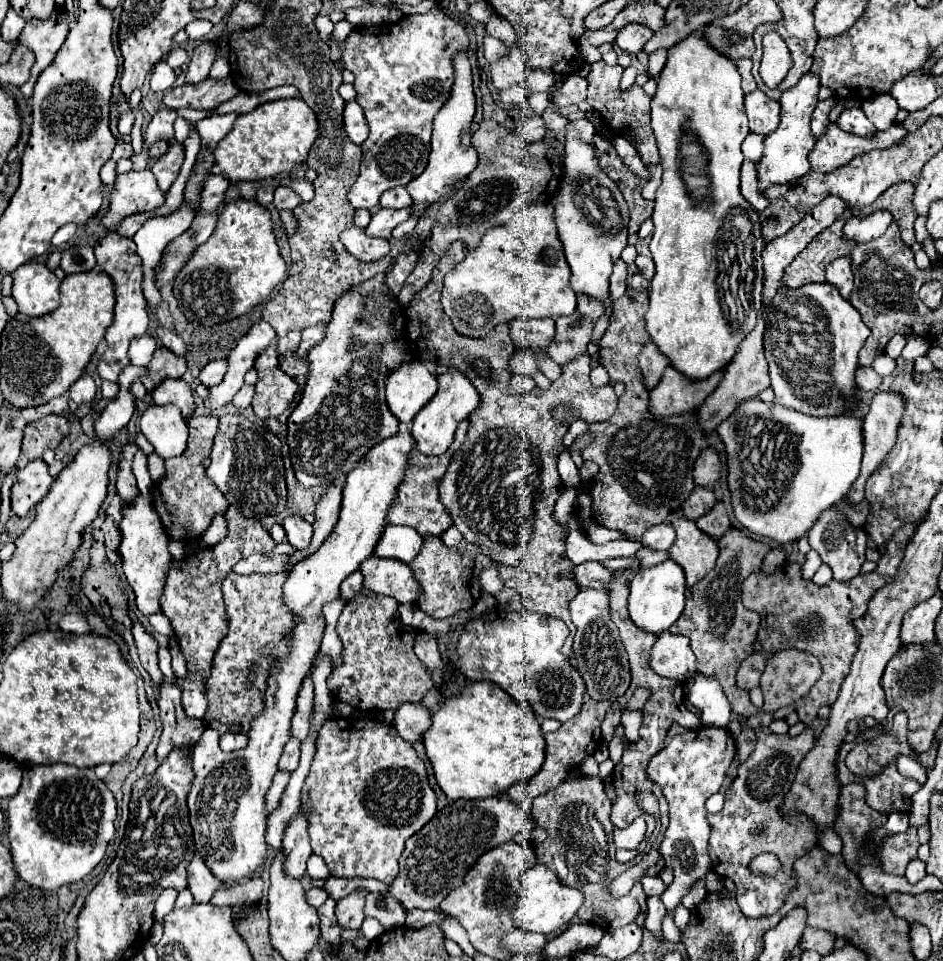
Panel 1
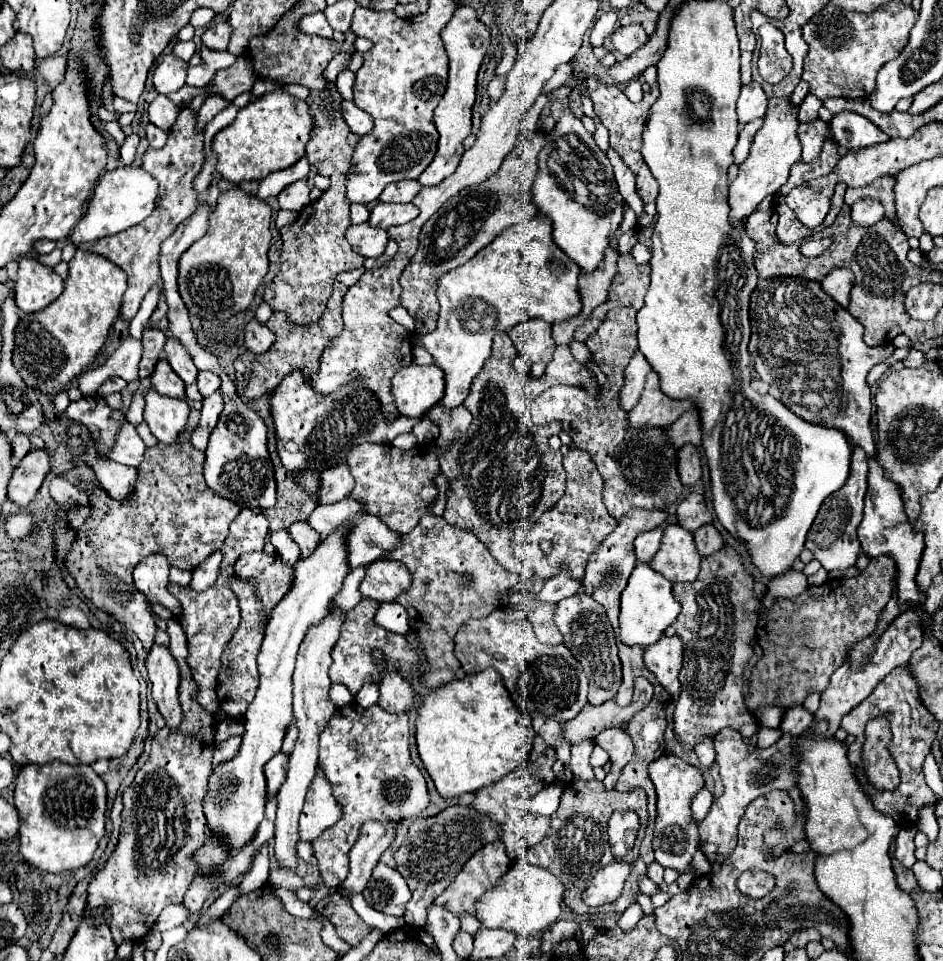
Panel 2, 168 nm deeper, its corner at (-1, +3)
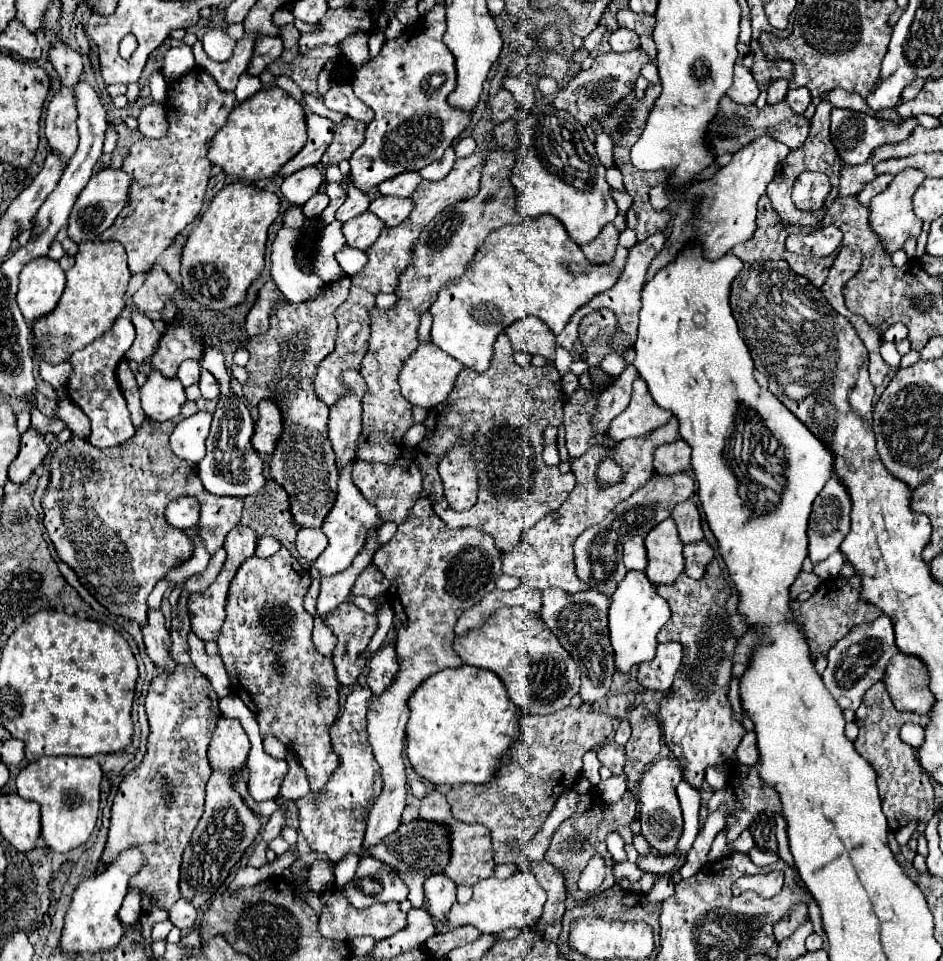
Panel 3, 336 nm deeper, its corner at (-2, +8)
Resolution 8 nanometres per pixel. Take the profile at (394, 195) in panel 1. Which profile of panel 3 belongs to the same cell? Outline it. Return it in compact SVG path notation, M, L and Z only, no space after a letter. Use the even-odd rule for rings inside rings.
M404 172L390 180L380 182L378 190L380 190L380 194L386 194L386 196L412 196L412 192L416 190L416 186L420 182L422 182L422 178L418 172Z

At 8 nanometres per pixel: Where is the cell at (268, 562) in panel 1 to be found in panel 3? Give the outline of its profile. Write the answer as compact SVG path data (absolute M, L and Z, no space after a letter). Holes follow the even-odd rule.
M280 548L270 558L258 558L258 556L248 558L230 582L226 598L226 620L218 636L218 654L222 656L222 662L226 666L232 692L240 696L254 714L260 726L260 736L262 738L274 736L286 748L292 748L292 752L298 754L302 768L306 770L310 792L316 792L322 790L324 782L334 772L338 760L330 748L328 732L340 712L338 704L340 684L336 680L332 660L320 656L312 644L314 620L302 606L302 580L306 580L306 576L308 574L300 566L300 562L286 548ZM284 620L290 620L290 624L284 624ZM278 630L282 638L276 638ZM274 662L284 664L282 672L276 672Z

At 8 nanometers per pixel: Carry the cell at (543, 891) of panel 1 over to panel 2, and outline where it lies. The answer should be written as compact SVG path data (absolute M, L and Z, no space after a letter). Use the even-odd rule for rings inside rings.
M519 859L515 865L511 865L511 871L507 871L507 877L493 887L493 891L487 891L477 907L477 919L487 929L505 929L515 931L517 935L535 935L547 931L563 913L563 895L565 887L551 875L551 871L531 865L527 859Z

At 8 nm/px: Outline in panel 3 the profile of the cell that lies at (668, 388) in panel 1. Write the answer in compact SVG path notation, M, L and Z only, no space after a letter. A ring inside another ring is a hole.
M636 378L630 406L610 422L606 436L612 438L614 442L622 442L626 438L638 438L648 434L650 430L656 430L658 426L664 426L670 418L672 414L668 414L668 410L660 410L652 402L652 396L648 394L644 380Z

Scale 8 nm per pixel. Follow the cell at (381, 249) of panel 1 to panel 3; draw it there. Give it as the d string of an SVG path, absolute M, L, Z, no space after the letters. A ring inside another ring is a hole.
M362 212L360 216L342 224L342 232L346 236L346 244L358 250L368 250L376 242L384 228L384 222L372 212Z

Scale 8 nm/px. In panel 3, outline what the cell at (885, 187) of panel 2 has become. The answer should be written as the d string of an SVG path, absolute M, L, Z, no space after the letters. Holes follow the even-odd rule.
M872 160L864 162L864 166L842 166L840 170L840 184L838 184L838 196L854 196L858 194L868 182L876 178Z

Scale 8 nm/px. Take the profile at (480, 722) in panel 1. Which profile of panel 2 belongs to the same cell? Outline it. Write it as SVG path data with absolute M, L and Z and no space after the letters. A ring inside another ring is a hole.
M485 669L433 689L419 707L417 751L441 797L475 793L519 769L537 737L531 721L511 701L499 673Z

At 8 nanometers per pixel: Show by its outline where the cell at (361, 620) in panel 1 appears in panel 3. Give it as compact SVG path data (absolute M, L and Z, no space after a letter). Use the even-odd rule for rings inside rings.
M342 602L340 606L336 606L336 610L332 610L324 616L324 622L338 636L338 644L334 650L336 678L342 686L352 686L352 684L356 684L358 676L366 668L366 646L378 628L378 620L374 614L368 614L350 602Z

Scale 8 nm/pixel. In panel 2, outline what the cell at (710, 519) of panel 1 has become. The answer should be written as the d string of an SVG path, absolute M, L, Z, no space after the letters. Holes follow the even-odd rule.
M709 523L709 525L703 525L695 531L695 545L697 545L697 551L703 557L707 557L707 555L719 551L725 545L725 541L723 541L721 533Z

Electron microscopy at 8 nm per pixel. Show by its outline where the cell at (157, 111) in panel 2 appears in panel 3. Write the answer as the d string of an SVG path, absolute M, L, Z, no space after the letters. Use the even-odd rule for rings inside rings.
M154 70L150 74L150 92L152 92L152 98L156 104L164 104L164 98L166 98L166 82L164 82L164 76L160 74L160 70Z

